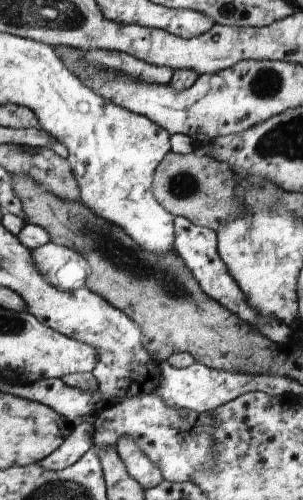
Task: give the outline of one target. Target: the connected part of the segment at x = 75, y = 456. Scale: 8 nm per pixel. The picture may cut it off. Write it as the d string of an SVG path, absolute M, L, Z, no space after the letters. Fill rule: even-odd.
M77 421L66 441L47 458L38 462L45 470L58 471L75 464L94 446L94 427L87 421Z

